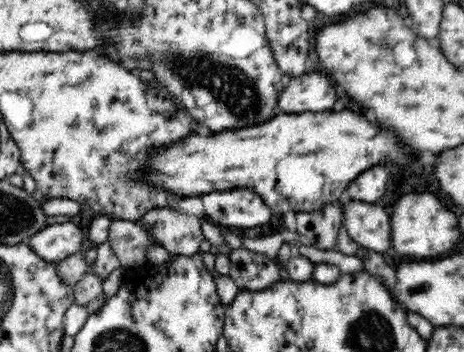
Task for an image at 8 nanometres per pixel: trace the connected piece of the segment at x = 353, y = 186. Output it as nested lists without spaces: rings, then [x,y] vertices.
[[[374,165],[368,171],[358,175],[345,189],[346,193],[350,195],[352,200],[374,203],[378,197],[384,195],[386,177],[388,177],[388,173],[384,171],[384,167],[382,165]]]

